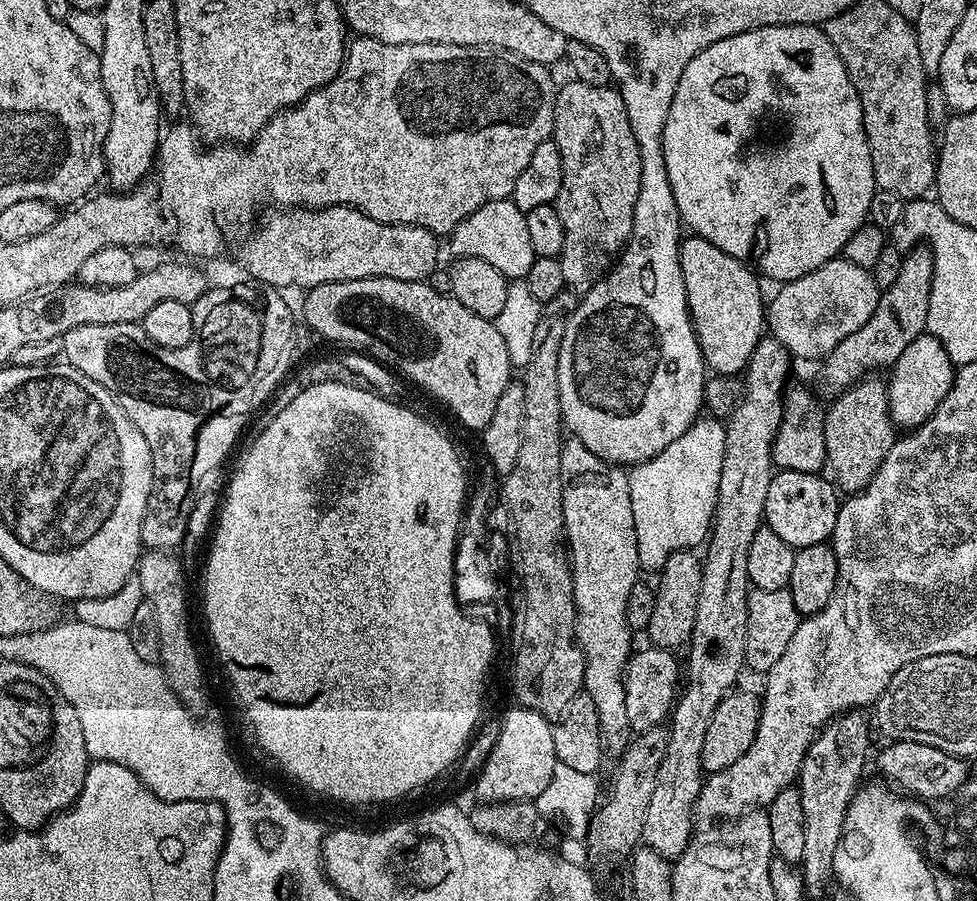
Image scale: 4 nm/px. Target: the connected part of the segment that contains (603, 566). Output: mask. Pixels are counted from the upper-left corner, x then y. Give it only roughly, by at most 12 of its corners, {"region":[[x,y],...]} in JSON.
{"region":[[560,445],[583,691],[605,753],[634,733],[626,598],[641,575],[623,467]]}

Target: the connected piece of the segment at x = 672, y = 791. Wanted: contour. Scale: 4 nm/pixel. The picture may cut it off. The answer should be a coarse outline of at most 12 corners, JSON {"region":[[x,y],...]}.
{"region":[[760,339],[726,420],[686,679],[640,835],[694,839],[710,718],[746,668],[764,524],[793,357]]}

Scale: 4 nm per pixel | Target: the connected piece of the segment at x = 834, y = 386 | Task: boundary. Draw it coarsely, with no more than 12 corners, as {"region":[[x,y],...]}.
{"region":[[932,250],[904,252],[876,313],[824,357],[840,394],[925,335]]}

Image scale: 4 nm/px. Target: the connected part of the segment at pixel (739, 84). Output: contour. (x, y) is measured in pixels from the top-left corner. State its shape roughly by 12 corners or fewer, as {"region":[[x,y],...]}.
{"region":[[823,27],[722,38],[664,131],[681,221],[779,282],[878,191]]}

